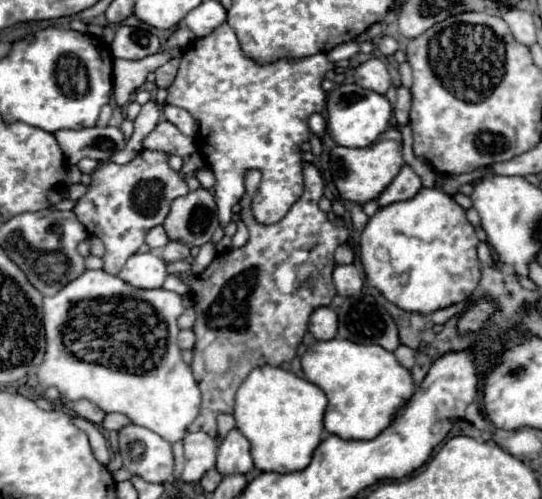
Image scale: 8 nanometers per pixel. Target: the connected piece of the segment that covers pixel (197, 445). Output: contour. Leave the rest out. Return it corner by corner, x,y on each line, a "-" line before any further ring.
194,432
184,436
184,482
200,482
200,478
216,464
216,442
206,432

